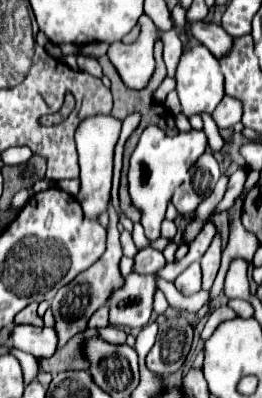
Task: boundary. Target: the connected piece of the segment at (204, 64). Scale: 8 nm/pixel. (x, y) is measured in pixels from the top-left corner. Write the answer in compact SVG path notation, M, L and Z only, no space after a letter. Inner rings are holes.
M201 44L189 48L187 52L183 52L179 66L177 66L177 94L183 106L183 114L191 116L191 114L199 114L199 112L213 112L217 108L217 104L221 102L221 98L225 96L225 76L221 74L221 64L219 60Z

